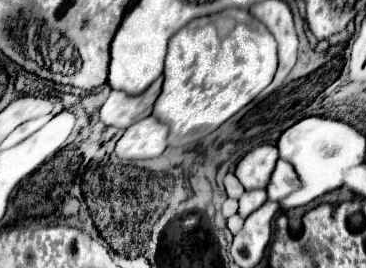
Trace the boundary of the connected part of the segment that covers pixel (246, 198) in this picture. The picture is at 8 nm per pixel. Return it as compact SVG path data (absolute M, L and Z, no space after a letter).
M248 190L240 196L240 208L238 208L238 214L242 218L250 216L254 210L258 210L264 202L266 202L266 190Z

